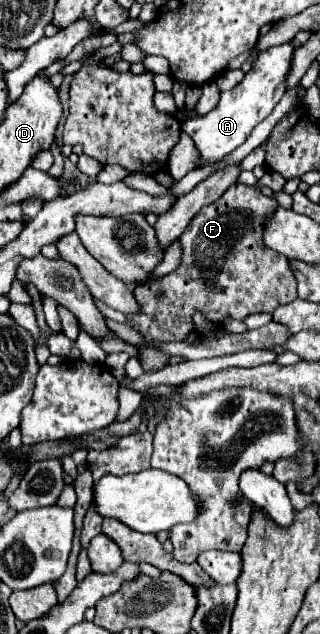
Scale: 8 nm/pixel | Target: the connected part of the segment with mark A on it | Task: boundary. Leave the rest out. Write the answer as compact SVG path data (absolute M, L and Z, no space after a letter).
M291 41L259 51L255 61L253 61L251 71L245 73L243 81L237 87L233 87L231 91L221 93L219 105L213 111L209 111L203 117L197 115L195 119L189 119L181 125L183 131L187 131L187 135L195 141L197 149L201 151L203 165L215 163L215 161L223 159L227 153L231 153L233 149L237 149L241 143L245 143L245 139L251 135L251 131L265 117L271 115L275 105L289 91L287 75L291 71L293 51L295 51L295 45Z

